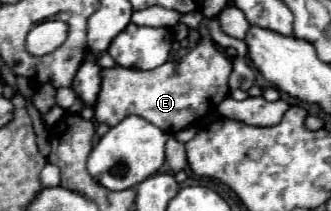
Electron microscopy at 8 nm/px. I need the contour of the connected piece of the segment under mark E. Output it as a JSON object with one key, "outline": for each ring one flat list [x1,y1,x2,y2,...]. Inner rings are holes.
{"outline":[[203,16,199,24,201,41,191,49,179,63,167,61,153,71,137,71,125,67,101,69,101,91,95,103,95,119,115,127,127,115,137,115,149,123,161,127,167,133,177,133,193,123,197,123,207,111,221,103,229,95,229,73,231,59,217,49,209,37,207,25,209,18]]}

